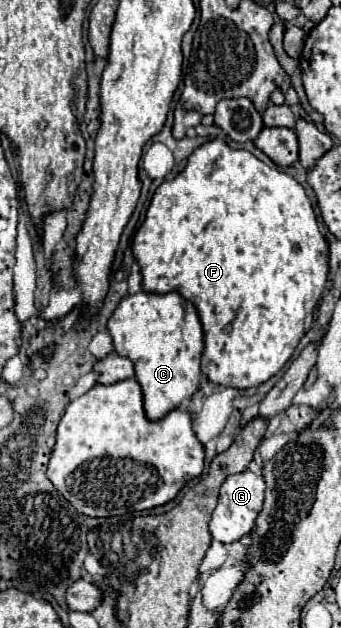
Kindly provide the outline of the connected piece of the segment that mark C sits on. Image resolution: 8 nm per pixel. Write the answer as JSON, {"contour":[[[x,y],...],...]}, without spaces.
{"contour":[[[139,291],[135,295],[121,299],[121,303],[117,305],[117,309],[113,311],[113,315],[107,323],[107,329],[113,337],[115,351],[121,357],[131,359],[135,365],[135,379],[139,381],[139,385],[143,389],[143,407],[145,407],[145,415],[149,419],[153,419],[153,421],[161,419],[171,409],[179,407],[183,403],[183,399],[191,397],[197,391],[199,377],[201,377],[199,361],[201,361],[201,353],[203,353],[203,327],[199,321],[199,313],[191,301],[183,299],[175,291],[163,293],[163,295]]]}

